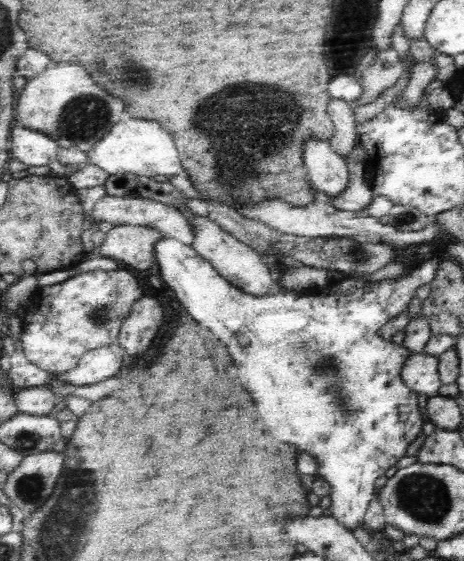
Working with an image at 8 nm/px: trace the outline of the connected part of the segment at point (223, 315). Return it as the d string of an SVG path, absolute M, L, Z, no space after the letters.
M160 235L158 241L154 243L154 261L156 266L159 267L158 275L161 277L164 287L170 287L170 289L174 291L179 303L182 304L182 307L187 311L190 311L190 317L192 317L194 321L198 321L200 325L204 325L206 329L210 329L210 331L212 331L216 337L220 337L220 341L230 349L236 367L242 369L242 371L240 371L240 383L246 385L246 389L250 391L250 397L252 397L254 401L258 401L256 407L258 407L260 417L266 421L268 431L270 431L276 439L294 445L300 452L313 455L317 461L316 475L322 476L331 487L331 492L325 502L329 504L331 516L335 517L349 530L352 529L352 527L358 527L358 525L363 524L364 514L375 493L374 481L376 481L378 477L385 475L385 471L388 471L390 467L393 465L396 466L398 460L406 455L406 449L408 449L410 443L412 443L416 437L423 434L422 425L424 425L426 419L422 417L422 413L420 413L421 407L418 406L419 393L412 391L405 384L405 381L402 380L402 369L406 367L406 363L410 357L412 357L413 353L402 344L396 345L390 340L385 340L379 335L379 330L391 321L391 319L410 309L412 297L416 295L416 289L422 287L422 285L426 285L426 283L430 283L432 279L434 279L439 262L442 259L443 256L434 254L430 259L425 259L420 265L414 267L407 276L399 280L388 279L370 282L358 280L358 278L344 277L338 281L330 282L324 288L308 292L300 293L294 290L278 288L271 294L256 296L250 295L249 292L242 291L241 288L234 287L234 284L230 283L225 277L222 277L218 271L212 267L212 264L206 261L192 245L182 243L168 235Z

